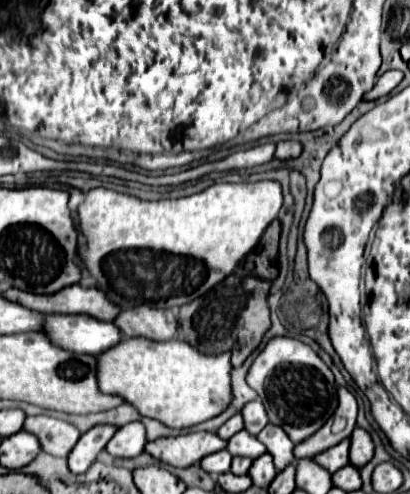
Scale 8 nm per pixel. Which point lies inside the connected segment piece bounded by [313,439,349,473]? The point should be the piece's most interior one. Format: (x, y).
(333, 459)

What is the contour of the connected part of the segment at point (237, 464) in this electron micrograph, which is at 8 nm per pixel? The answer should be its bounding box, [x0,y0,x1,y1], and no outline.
[231,457,251,475]

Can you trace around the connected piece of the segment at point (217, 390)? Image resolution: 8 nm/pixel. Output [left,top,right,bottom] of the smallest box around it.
[97,337,231,429]

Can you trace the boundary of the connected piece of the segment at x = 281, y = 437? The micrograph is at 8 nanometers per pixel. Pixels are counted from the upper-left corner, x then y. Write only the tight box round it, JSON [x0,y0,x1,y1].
[257,425,295,471]

